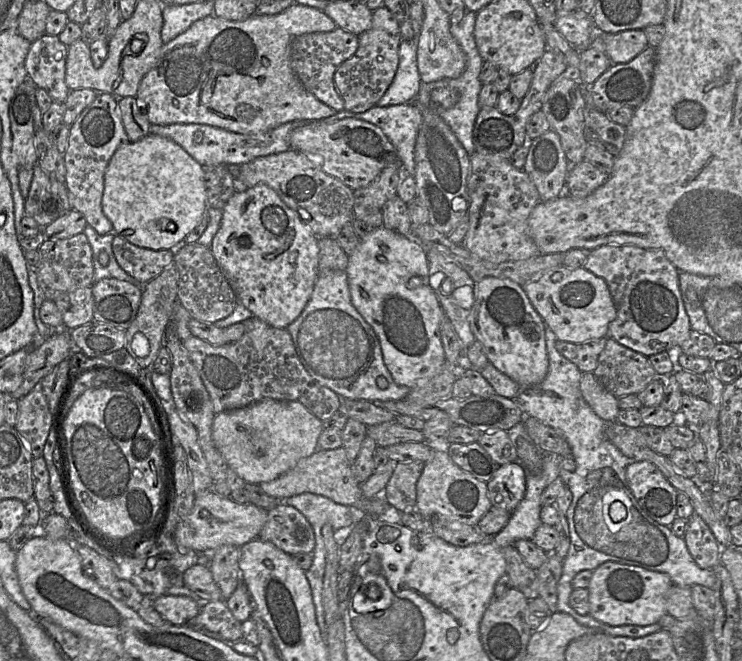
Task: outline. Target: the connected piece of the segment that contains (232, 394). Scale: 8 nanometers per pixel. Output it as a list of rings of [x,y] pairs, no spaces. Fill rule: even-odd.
[[[256,317],[242,323],[245,325],[244,335],[234,343],[216,346],[192,335],[182,341],[210,395],[215,414],[243,408],[267,398],[298,401],[321,421],[329,419],[340,408],[341,397],[310,376],[301,363],[292,337],[286,329],[272,327]]]

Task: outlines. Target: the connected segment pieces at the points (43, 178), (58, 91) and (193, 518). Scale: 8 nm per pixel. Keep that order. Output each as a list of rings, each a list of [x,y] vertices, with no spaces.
[[[38,165],[33,167],[33,176],[29,192],[24,201],[26,216],[45,228],[58,217],[72,210],[65,183],[50,180]]]
[[[44,34],[31,43],[25,59],[28,78],[57,103],[65,103],[71,91],[65,82],[67,53],[58,36]]]
[[[209,490],[197,493],[190,514],[180,520],[174,531],[174,541],[179,549],[191,549],[199,554],[210,554],[222,545],[241,547],[258,538],[267,520],[268,510],[251,503],[239,504]]]

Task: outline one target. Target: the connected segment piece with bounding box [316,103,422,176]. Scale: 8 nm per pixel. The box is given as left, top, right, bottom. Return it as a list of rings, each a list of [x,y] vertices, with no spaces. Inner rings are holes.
[[[416,104],[374,106],[362,113],[343,110],[331,117],[316,121],[333,123],[345,118],[360,119],[379,127],[395,147],[401,160],[402,173],[414,175],[414,148],[422,122],[421,110]]]

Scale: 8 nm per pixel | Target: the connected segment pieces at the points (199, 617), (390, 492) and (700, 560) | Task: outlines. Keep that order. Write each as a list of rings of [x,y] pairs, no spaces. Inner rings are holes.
[[[225,600],[203,602],[199,613],[186,625],[213,633],[228,643],[244,640],[241,622],[234,618]]]
[[[395,463],[392,476],[383,496],[389,505],[397,511],[416,509],[416,484],[422,473],[424,463]]]
[[[696,512],[686,522],[684,539],[693,560],[699,567],[713,570],[721,562],[719,543]]]

